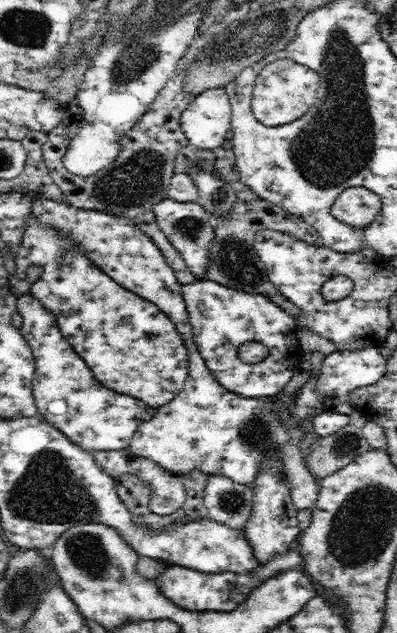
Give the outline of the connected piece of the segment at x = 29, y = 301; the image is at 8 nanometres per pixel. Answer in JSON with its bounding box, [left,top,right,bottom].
[16,293,146,451]

